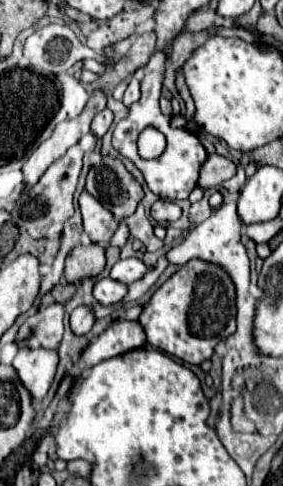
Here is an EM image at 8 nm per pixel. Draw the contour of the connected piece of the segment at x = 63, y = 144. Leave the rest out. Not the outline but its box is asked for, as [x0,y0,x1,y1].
[23,91,105,189]

